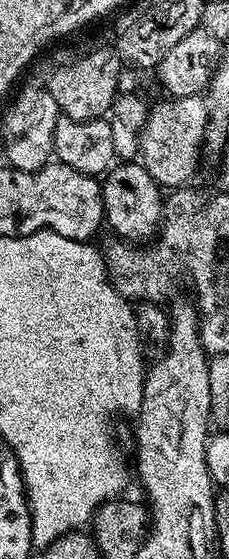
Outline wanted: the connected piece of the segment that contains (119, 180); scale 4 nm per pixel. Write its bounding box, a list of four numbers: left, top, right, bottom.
[103,161,162,245]

